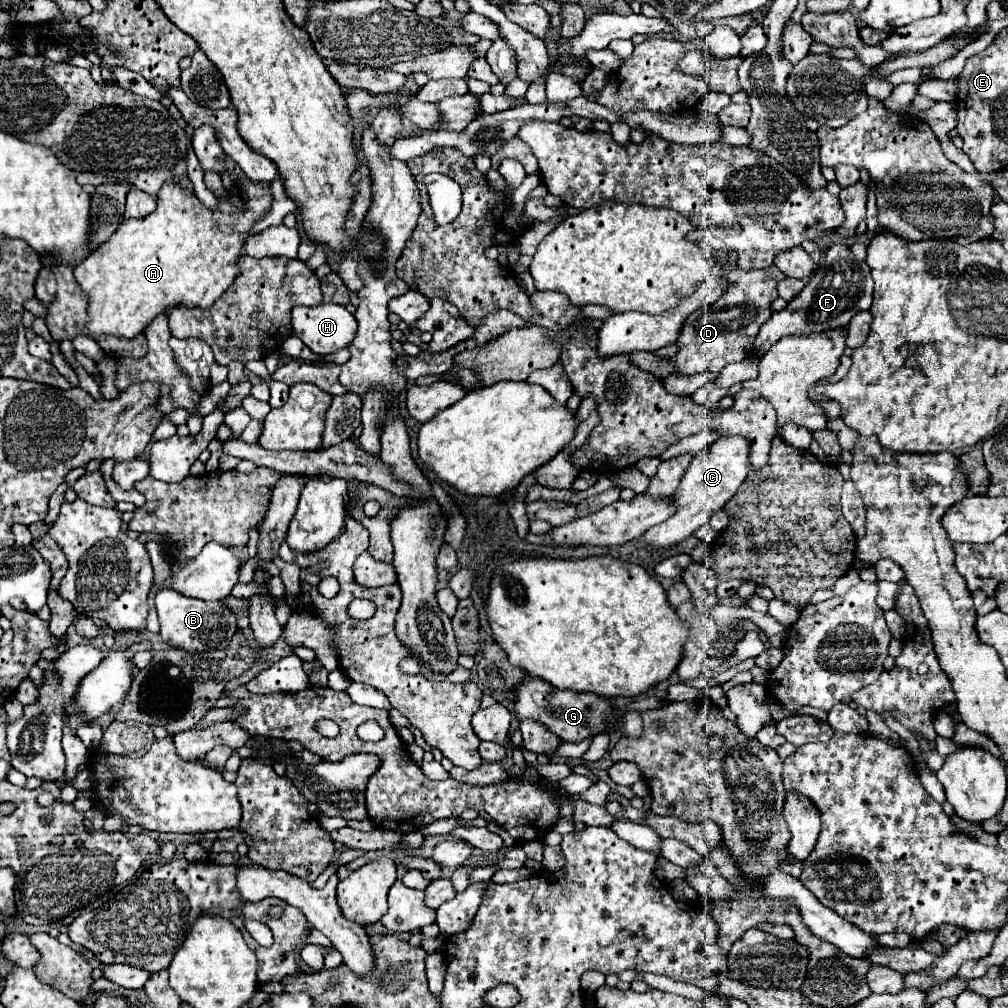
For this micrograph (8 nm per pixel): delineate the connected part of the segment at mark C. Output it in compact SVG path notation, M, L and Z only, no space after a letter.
M721 436L713 444L709 444L705 450L695 454L677 492L673 494L677 512L663 524L657 524L651 530L647 530L643 534L643 540L649 546L669 548L685 540L687 536L691 536L703 524L707 524L711 514L723 508L733 498L737 488L745 482L749 474L749 448L751 444L743 436Z

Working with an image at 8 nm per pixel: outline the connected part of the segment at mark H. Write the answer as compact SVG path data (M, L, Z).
M325 302L313 308L295 306L291 310L291 324L295 336L321 356L347 348L357 330L357 320L345 306Z

